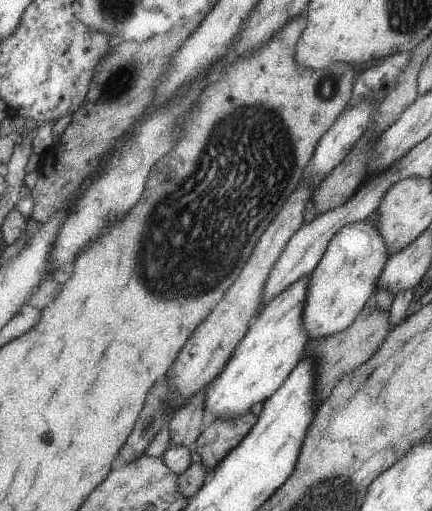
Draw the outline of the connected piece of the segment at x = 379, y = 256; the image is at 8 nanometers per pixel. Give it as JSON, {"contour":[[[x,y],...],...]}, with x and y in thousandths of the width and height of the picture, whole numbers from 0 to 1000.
{"contour":[[[850,431],[819,432],[787,444],[720,532],[701,611],[715,665],[778,654],[819,630],[843,597],[863,591],[880,534],[900,503],[884,460]]]}

